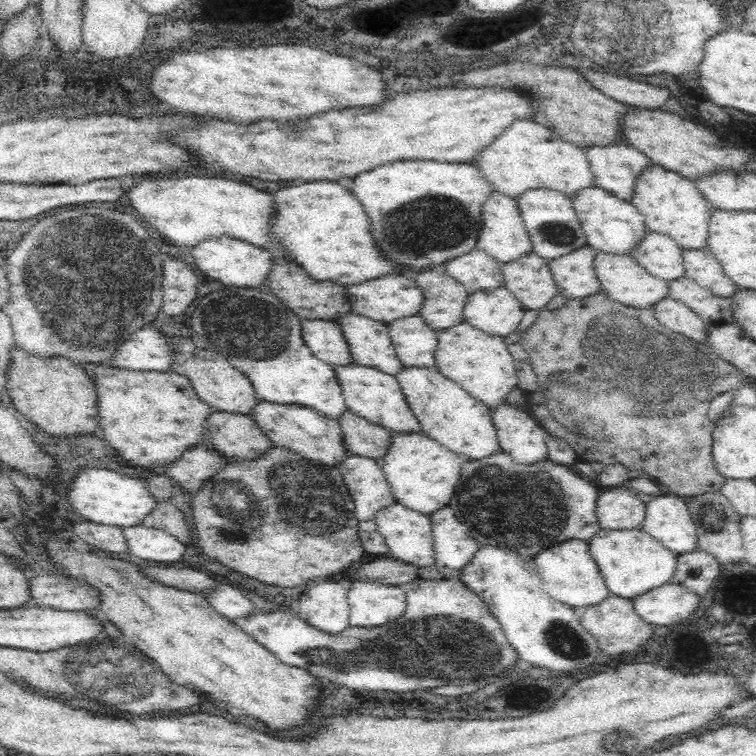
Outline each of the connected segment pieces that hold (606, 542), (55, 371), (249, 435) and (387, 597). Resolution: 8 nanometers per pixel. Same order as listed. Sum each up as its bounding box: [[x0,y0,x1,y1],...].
[[588,528,676,598],[6,345,99,437],[206,410,273,460],[347,575,406,628]]

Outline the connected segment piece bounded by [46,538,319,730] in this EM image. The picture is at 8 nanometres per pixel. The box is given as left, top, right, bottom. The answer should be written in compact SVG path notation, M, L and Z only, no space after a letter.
M60 538L46 540L46 554L50 562L58 566L58 574L70 577L76 583L88 585L98 593L97 610L100 616L119 628L125 641L132 641L139 651L146 653L174 682L206 698L204 702L211 701L232 716L252 716L268 722L266 726L272 730L306 724L304 718L314 708L319 694L314 677L304 669L288 666L278 660L265 646L246 634L238 622L218 614L204 595L166 586L150 578L142 568L126 558L102 558L90 552L81 554Z

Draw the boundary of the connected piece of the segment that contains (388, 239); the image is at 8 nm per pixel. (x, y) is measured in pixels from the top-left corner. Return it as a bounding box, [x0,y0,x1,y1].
[350,160,494,274]

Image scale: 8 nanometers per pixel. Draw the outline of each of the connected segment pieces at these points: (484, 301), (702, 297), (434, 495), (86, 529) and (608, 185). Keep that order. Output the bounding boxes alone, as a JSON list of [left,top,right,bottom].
[[462,286,526,337],[667,276,734,323],[379,431,468,516],[74,520,127,555],[583,142,650,201]]

